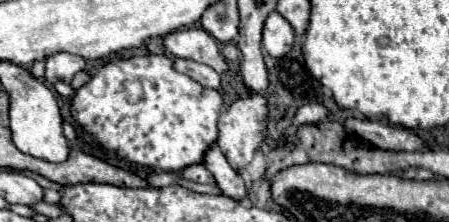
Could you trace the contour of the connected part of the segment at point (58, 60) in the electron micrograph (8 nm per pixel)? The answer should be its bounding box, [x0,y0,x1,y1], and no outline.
[45,52,85,84]

